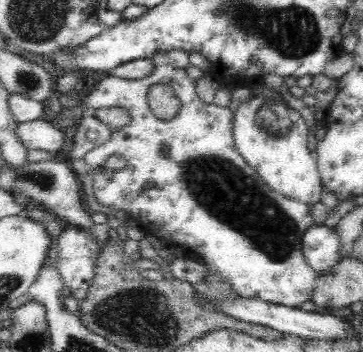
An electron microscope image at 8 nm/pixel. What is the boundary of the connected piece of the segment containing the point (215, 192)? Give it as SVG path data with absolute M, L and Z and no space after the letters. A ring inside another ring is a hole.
M158 51L157 53L151 54L149 59L151 60L151 65L153 67L151 68L149 75L134 80L124 80L110 74L109 76L104 77L99 85L96 83L97 87L93 90L91 95L84 97L84 100L91 110L118 106L120 108L125 108L128 113L130 113L130 124L128 124L128 126L124 126L124 128L120 128L120 130L112 131L110 140L98 144L98 146L94 147L90 152L87 152L83 156L84 160L92 166L96 173L93 189L98 204L100 206L108 206L114 208L114 210L120 211L120 213L127 215L132 220L139 222L146 233L154 233L155 235L160 236L161 242L166 250L178 250L182 256L189 256L197 262L204 264L206 268L212 268L214 271L218 271L222 279L228 280L232 283L234 291L236 291L240 297L261 300L268 304L274 303L278 306L285 306L286 308L300 309L304 302L312 301L312 294L314 294L314 290L316 290L316 287L314 286L316 286L317 273L305 261L302 246L302 237L306 234L306 230L315 225L314 215L312 215L310 205L296 199L288 198L287 196L272 190L266 183L264 183L264 181L262 181L262 179L260 179L260 176L256 174L254 169L250 168L250 165L235 149L231 129L231 116L233 115L231 107L220 107L202 102L196 92L196 81L188 75L188 71L186 71L185 68L178 68L172 65L170 61L166 60L165 54L166 52L164 51ZM155 84L170 85L176 98L181 102L181 108L172 120L158 120L150 110L149 104L147 103L147 92L149 91L149 88ZM112 154L120 154L122 158L126 159L126 165L123 170L104 170L101 164L109 156L112 156Z

